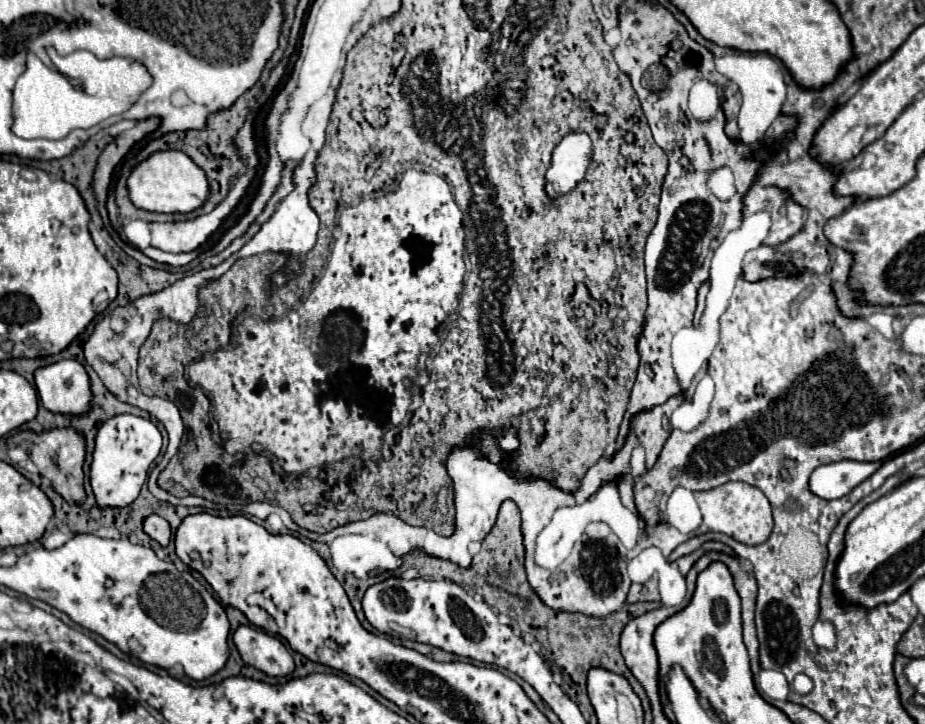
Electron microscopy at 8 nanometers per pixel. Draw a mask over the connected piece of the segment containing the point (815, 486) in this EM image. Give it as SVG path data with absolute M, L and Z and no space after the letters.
M840 460L832 464L818 466L810 476L810 492L824 498L836 500L852 492L860 482L872 476L882 462L856 462L856 460Z

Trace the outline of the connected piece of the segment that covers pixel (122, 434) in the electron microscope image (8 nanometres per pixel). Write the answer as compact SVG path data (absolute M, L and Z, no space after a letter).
M118 414L106 420L96 434L96 446L90 466L90 484L98 506L100 508L130 506L138 498L148 478L148 468L158 458L160 450L162 434L150 420L144 420L134 414Z

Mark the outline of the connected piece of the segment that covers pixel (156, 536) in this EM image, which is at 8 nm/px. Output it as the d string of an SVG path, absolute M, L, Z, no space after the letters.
M150 514L150 516L144 518L144 524L142 524L142 526L144 526L144 532L146 532L152 540L160 542L162 546L166 546L166 544L170 542L170 536L172 536L170 524L166 524L166 520L164 520L162 516Z

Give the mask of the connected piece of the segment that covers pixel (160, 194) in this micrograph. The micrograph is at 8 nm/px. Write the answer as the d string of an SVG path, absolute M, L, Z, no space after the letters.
M178 150L154 152L148 160L138 164L128 178L128 190L130 190L130 200L138 208L162 214L194 212L202 208L212 194L206 172L194 160L190 160L190 156Z

